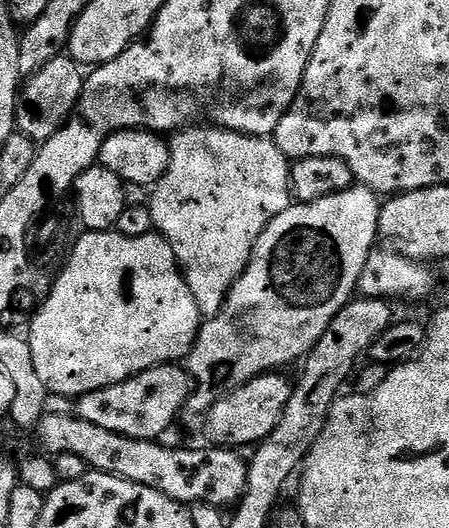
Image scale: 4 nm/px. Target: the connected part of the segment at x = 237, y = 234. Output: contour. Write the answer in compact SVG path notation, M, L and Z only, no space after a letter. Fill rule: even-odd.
M187 126L171 135L168 170L153 185L148 196L152 222L159 236L172 246L182 277L196 298L196 306L203 317L218 315L230 288L244 274L252 258L258 235L292 203L290 165L273 139L265 136L245 136L217 126Z

